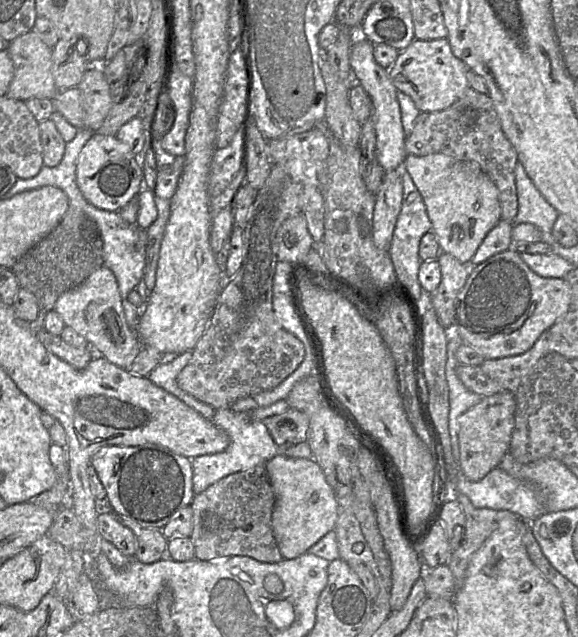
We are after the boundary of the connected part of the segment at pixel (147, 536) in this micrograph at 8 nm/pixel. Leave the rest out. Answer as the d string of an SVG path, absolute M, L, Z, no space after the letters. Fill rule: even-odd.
M116 515L118 520L129 528L137 539L137 550L134 558L143 564L151 564L167 557L168 540L162 530L152 530L140 527L138 524L122 515Z

